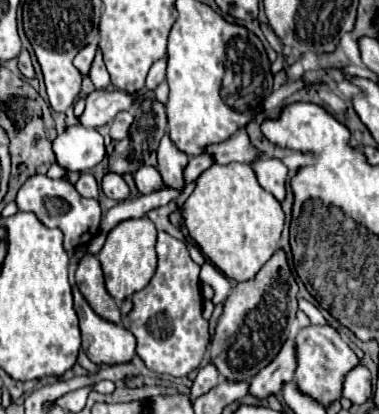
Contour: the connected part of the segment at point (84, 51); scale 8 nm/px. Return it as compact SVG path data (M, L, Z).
M87 44L87 46L81 48L79 54L75 56L75 68L77 68L83 76L89 74L89 66L91 66L91 62L93 62L95 52L97 52L97 46L95 46L95 44Z

